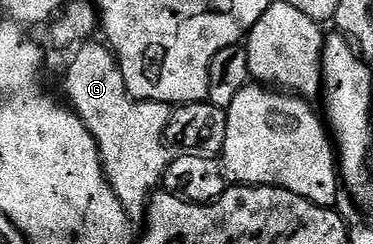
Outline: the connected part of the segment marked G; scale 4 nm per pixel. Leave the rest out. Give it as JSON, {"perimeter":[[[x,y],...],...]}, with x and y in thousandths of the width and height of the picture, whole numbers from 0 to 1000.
{"perimeter":[[[241,160],[204,189],[206,238],[174,299],[174,381],[196,459],[260,574],[282,725],[330,832],[340,881],[349,898],[378,898],[405,795],[434,754],[442,689],[458,656],[440,566],[458,447],[434,414],[357,410],[335,352],[314,230],[263,168]]]}

